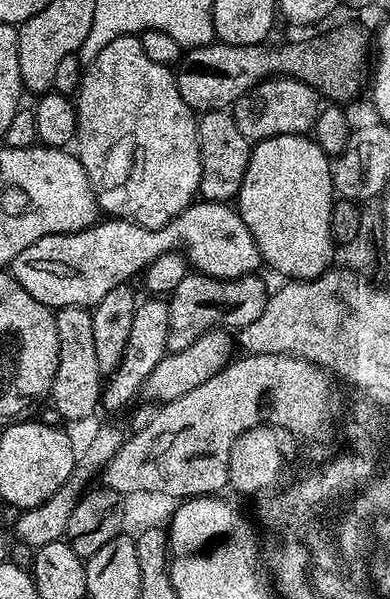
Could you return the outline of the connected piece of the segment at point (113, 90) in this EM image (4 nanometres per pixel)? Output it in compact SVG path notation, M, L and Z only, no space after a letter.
M124 34L120 38L110 40L110 44L106 44L106 48L102 48L102 52L98 52L98 56L94 56L94 60L87 63L74 101L76 103L74 150L82 168L86 168L86 176L90 176L92 190L96 193L96 204L105 215L114 218L127 218L130 222L137 222L140 226L148 226L152 230L156 230L159 226L165 226L166 223L177 218L186 207L192 205L200 189L200 145L196 131L198 118L186 104L186 100L182 100L182 92L178 92L175 73L167 66L154 64L154 60L150 60L150 56L146 56L142 52L139 37Z

